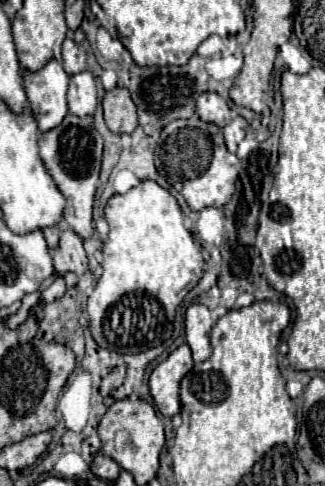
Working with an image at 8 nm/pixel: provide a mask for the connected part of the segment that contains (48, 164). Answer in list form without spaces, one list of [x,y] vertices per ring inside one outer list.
[[[68,113],[56,129],[42,133],[38,139],[42,163],[46,171],[52,175],[56,187],[66,197],[64,223],[68,229],[72,229],[82,239],[90,239],[94,235],[92,205],[94,205],[94,193],[98,187],[98,175],[100,175],[100,163],[102,163],[102,143],[104,143],[98,131],[94,131],[94,137],[92,137],[90,133],[92,125],[94,121],[90,117],[80,119]]]

